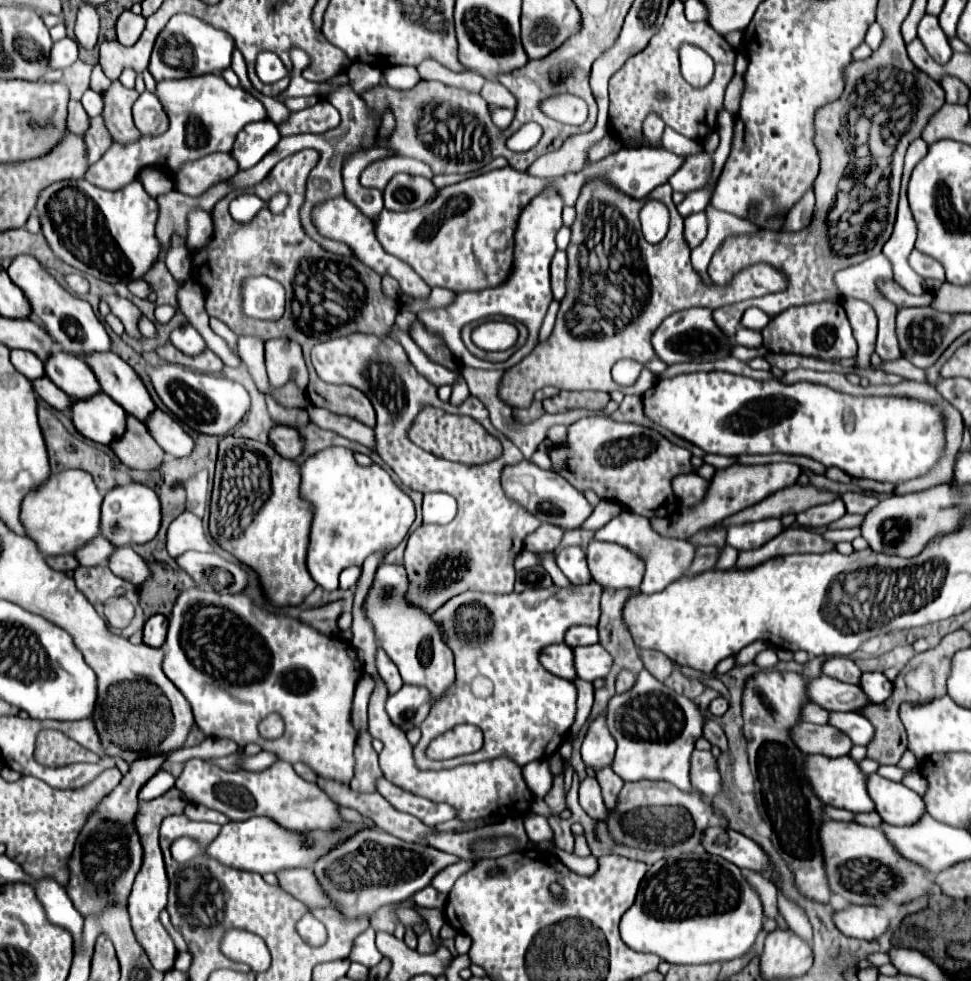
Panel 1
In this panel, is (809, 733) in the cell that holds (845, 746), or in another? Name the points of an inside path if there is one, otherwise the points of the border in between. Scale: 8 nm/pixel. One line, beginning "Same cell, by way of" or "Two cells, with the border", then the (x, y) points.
Same cell, by way of (827, 742)

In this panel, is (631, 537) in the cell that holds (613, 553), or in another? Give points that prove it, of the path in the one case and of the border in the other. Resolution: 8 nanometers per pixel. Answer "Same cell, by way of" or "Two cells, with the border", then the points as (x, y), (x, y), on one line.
Two cells, with the border (594, 539), (622, 544), (644, 559), (644, 576), (638, 591)

